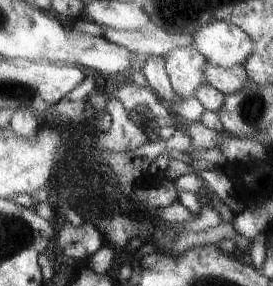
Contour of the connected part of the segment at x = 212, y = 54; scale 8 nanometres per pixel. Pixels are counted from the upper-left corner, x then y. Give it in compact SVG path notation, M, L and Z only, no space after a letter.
M209 19L191 37L193 46L207 61L224 69L244 65L254 49L252 39L231 22Z

